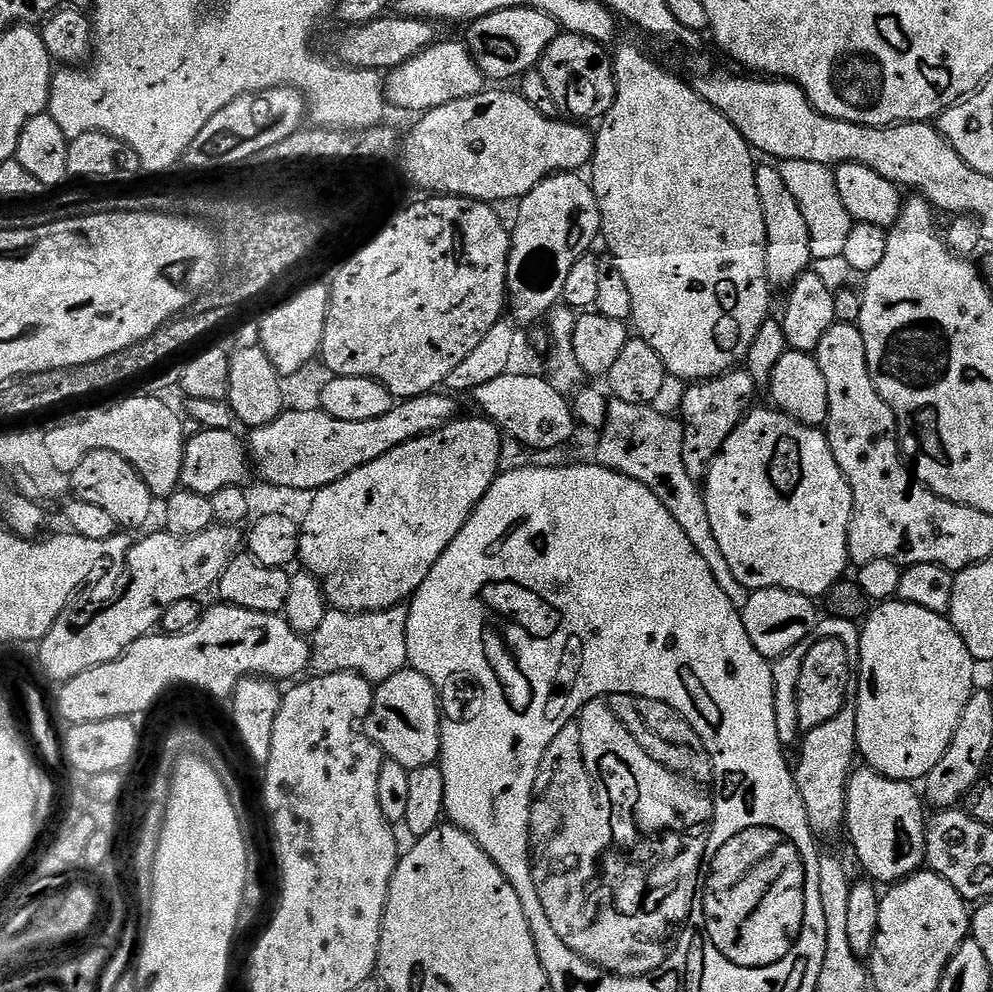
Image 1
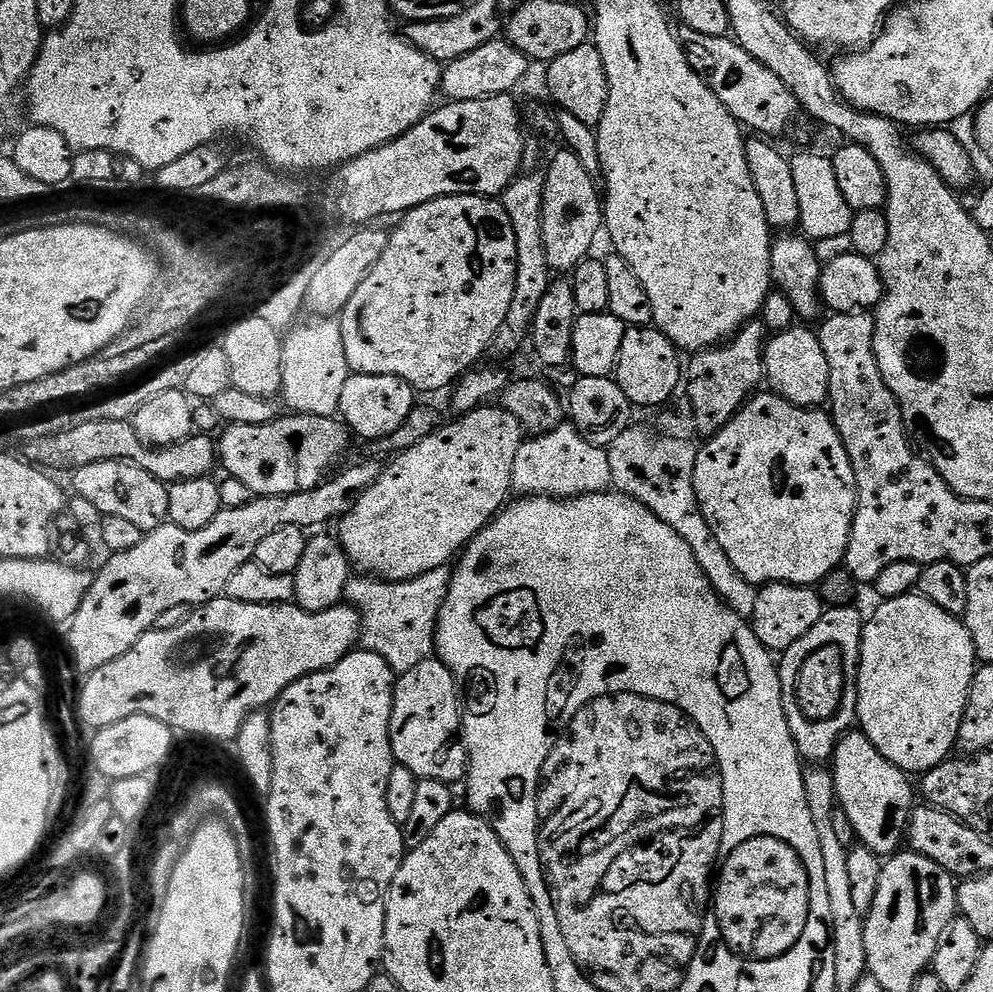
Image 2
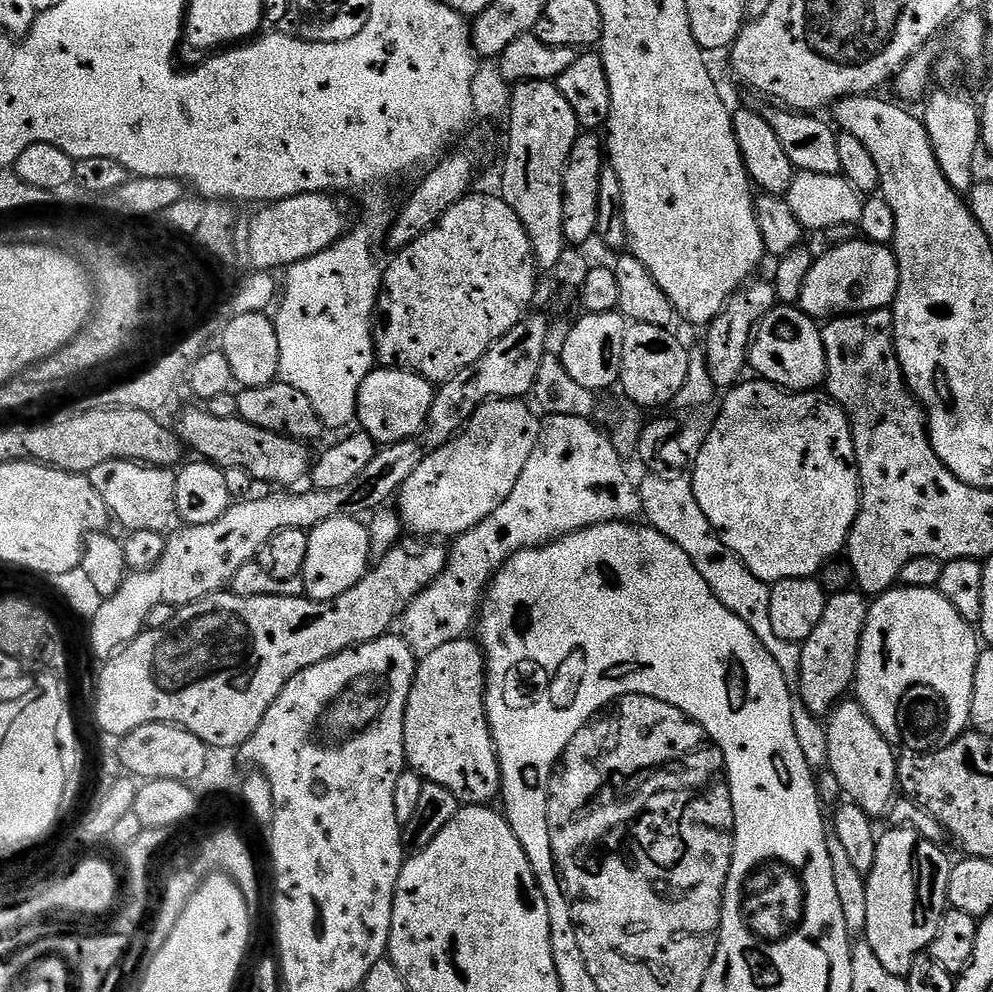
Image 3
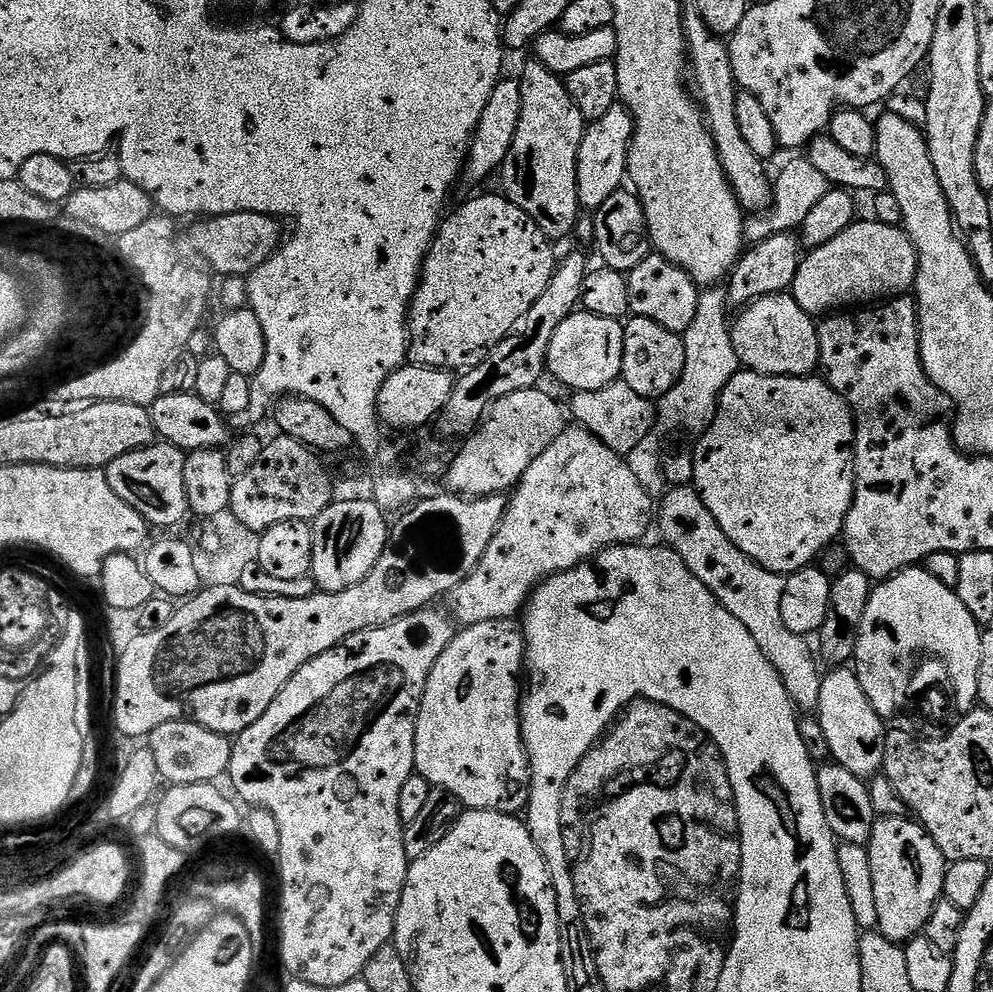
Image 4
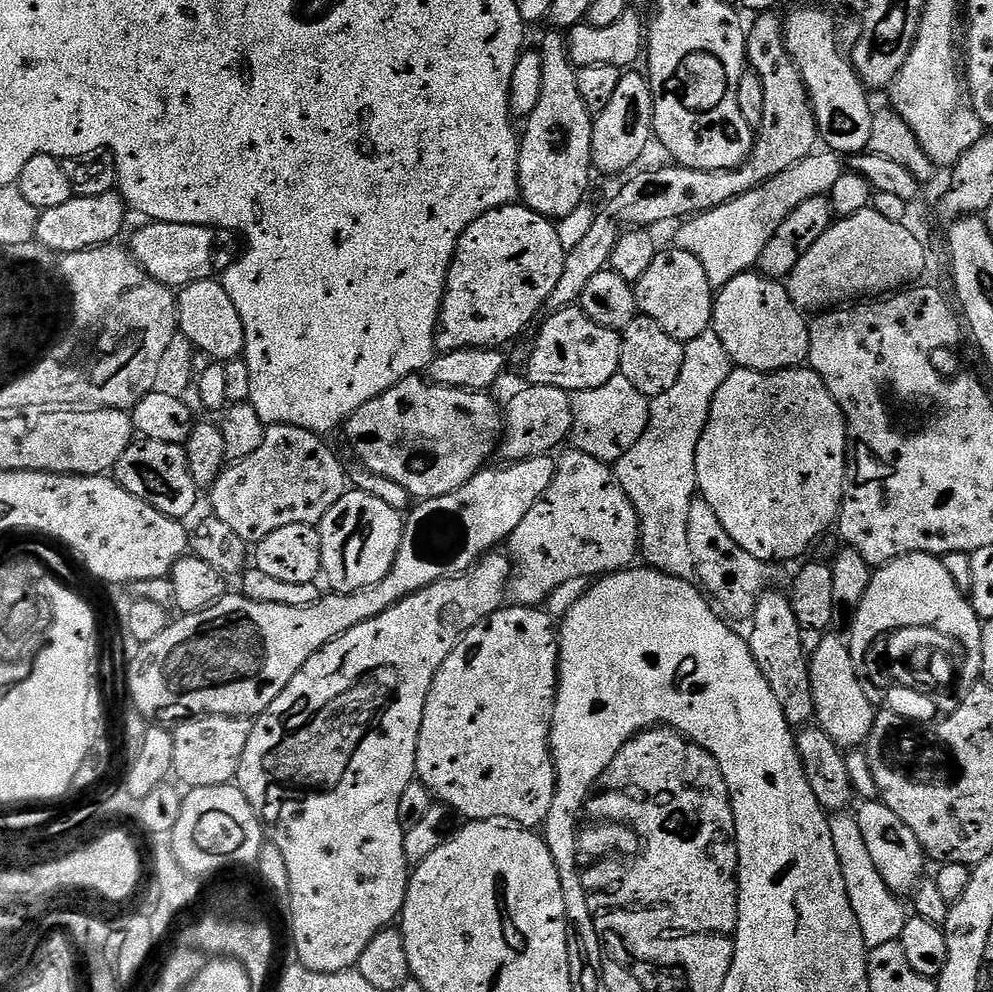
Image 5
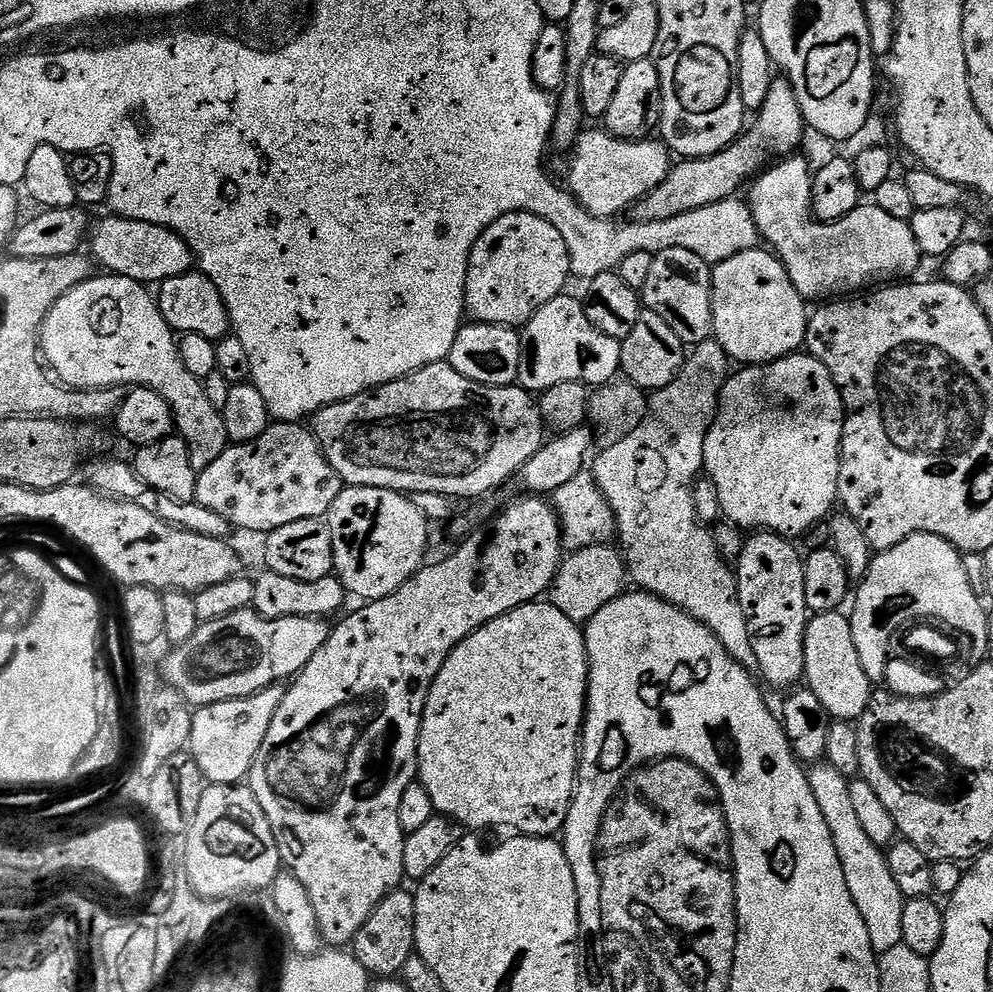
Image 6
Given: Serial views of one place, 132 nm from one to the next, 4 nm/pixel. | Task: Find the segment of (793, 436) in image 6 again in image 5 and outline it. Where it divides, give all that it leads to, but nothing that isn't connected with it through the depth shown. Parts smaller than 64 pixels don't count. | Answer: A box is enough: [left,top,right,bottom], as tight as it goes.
[696,366,848,562]

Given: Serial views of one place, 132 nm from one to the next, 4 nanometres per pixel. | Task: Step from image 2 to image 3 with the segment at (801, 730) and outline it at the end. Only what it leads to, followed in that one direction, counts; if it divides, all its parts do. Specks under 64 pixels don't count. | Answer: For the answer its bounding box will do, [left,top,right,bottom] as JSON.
[798,590,869,717]

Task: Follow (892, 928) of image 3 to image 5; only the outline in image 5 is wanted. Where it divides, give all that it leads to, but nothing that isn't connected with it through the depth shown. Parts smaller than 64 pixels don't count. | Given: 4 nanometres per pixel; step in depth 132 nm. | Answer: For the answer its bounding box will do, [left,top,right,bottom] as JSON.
[854,799,926,893]

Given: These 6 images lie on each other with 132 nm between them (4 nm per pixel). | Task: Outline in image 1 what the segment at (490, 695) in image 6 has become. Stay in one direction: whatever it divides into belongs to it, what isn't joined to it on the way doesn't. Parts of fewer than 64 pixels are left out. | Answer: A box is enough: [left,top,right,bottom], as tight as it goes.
[366,666,440,770]

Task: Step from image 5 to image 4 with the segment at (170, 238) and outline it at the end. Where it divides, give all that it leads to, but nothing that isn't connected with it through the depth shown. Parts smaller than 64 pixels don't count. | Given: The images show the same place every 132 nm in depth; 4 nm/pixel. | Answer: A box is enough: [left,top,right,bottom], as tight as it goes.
[192,212,281,278]

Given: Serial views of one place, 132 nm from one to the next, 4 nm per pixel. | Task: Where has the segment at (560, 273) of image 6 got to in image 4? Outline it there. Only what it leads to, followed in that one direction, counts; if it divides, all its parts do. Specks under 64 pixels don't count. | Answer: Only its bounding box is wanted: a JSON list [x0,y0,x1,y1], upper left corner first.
[408,194,558,370]

